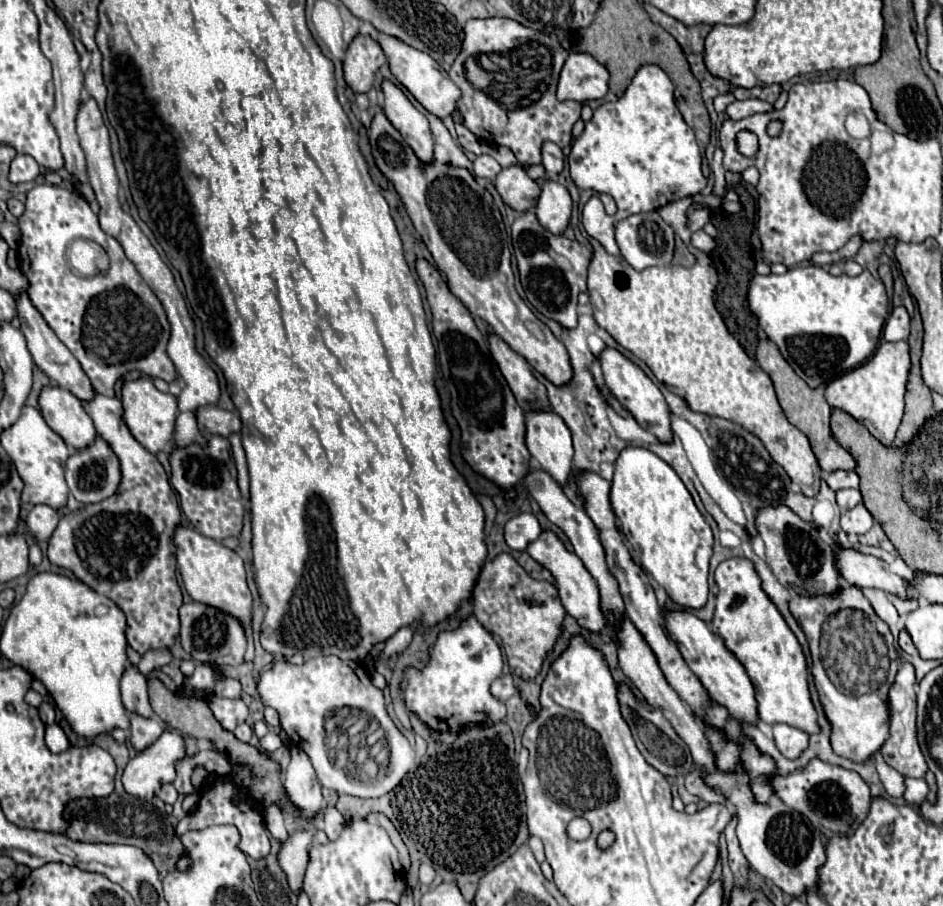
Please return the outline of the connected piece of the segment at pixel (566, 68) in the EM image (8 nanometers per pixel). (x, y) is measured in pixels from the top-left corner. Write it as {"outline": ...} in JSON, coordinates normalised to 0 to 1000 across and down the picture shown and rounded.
{"outline":[[[606,58],[597,72],[591,109],[608,109],[614,114],[637,109],[644,103],[646,78],[625,58]]]}

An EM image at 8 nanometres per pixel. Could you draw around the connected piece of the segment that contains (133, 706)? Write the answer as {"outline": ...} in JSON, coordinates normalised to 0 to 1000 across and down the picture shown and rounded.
{"outline":[[[135,736],[128,749],[128,772],[130,780],[139,785],[147,785],[147,789],[162,789],[158,772],[156,772],[156,747],[152,747],[143,736]]]}

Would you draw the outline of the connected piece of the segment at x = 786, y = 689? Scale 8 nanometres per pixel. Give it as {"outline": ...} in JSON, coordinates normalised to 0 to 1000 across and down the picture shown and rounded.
{"outline":[[[786,615],[767,619],[758,628],[758,643],[762,648],[758,681],[754,696],[762,701],[769,714],[790,736],[803,772],[805,794],[813,800],[835,798],[854,809],[869,809],[866,787],[860,776],[856,756],[856,732],[847,708],[830,685],[828,677],[807,650],[807,641],[799,621]]]}

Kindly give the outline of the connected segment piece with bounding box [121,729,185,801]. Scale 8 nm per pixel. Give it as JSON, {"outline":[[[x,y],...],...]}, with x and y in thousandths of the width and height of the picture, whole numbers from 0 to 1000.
{"outline":[[[177,805],[158,827],[154,827],[152,831],[145,831],[133,847],[130,851],[130,869],[137,877],[143,877],[145,882],[156,882],[160,884],[164,880],[164,875],[177,866],[177,864],[183,864],[186,862],[186,838],[192,838],[196,836],[196,827],[194,827],[194,811],[183,807],[183,805]]]}

